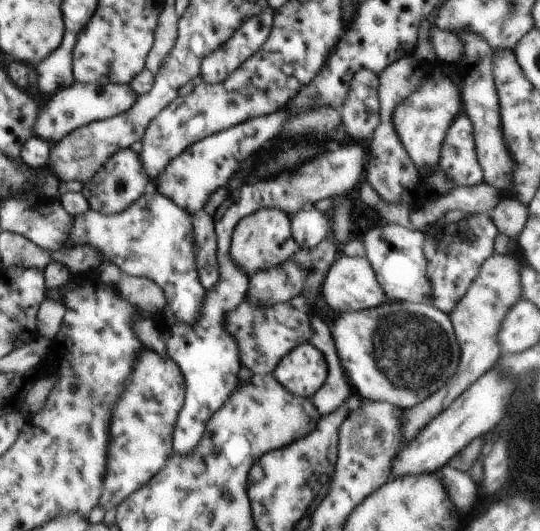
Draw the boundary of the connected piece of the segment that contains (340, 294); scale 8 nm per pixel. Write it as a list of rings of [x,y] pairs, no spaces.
[[[340,253],[325,275],[321,300],[338,313],[359,312],[383,306],[388,298],[377,280],[367,257],[349,257]]]

